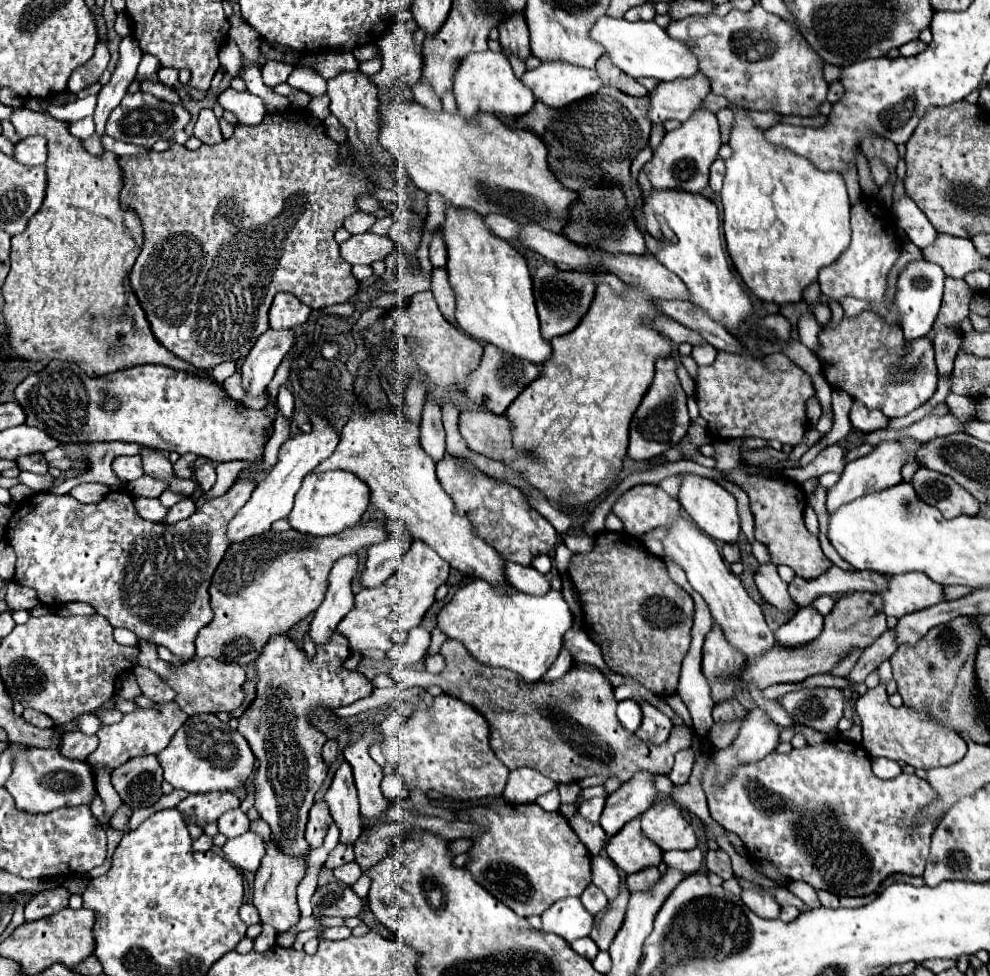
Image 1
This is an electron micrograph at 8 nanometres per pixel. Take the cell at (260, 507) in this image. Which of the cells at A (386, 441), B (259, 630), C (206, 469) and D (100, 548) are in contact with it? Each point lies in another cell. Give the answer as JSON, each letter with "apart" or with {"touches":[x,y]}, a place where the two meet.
{"A":{"touches":[330,455]},"B":{"touches":[250,537]},"C":"apart","D":{"touches":[236,514]}}

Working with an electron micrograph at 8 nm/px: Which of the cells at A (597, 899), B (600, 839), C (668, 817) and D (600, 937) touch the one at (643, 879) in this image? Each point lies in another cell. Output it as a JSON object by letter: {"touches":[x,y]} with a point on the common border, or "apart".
{"A":"apart","B":"apart","C":"apart","D":{"touches":[626,885]}}

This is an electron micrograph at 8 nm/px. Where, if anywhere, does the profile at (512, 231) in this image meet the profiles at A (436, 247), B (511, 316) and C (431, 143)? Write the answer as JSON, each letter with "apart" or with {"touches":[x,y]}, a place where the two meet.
{"A":"apart","B":{"touches":[494,232]},"C":{"touches":[505,216]}}

